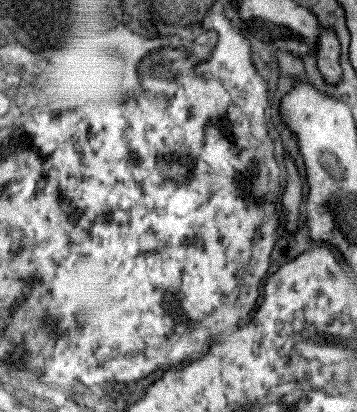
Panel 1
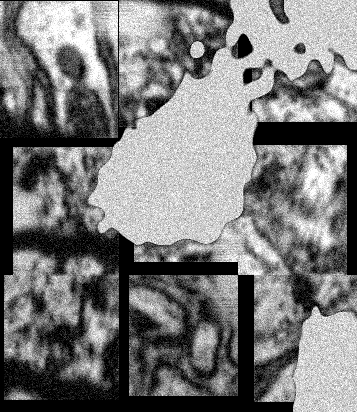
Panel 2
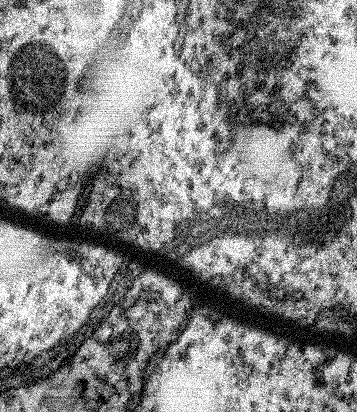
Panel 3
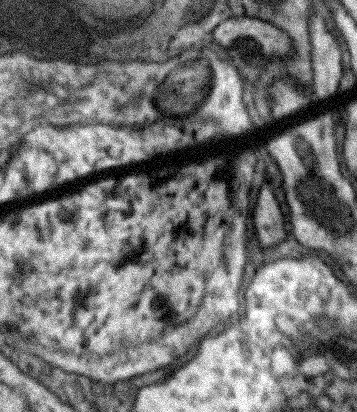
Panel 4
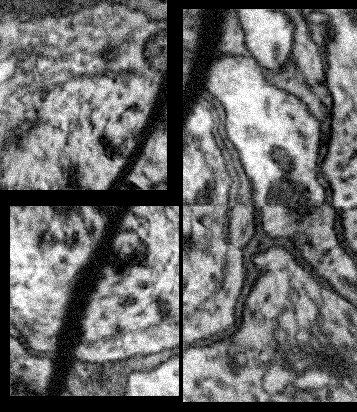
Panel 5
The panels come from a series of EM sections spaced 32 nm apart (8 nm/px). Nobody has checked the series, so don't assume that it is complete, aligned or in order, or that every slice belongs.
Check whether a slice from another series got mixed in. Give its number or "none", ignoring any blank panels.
3

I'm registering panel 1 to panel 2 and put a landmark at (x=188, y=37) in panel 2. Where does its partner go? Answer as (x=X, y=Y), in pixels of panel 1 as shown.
(x=306, y=333)

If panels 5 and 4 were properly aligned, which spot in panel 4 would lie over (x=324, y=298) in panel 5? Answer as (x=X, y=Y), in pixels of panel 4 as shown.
(x=334, y=301)

